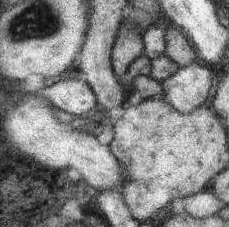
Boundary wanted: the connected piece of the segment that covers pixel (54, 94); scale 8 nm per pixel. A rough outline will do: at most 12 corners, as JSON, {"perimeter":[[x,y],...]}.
{"perimeter":[[66,78],[42,91],[65,112],[86,115],[98,107],[93,87]]}

